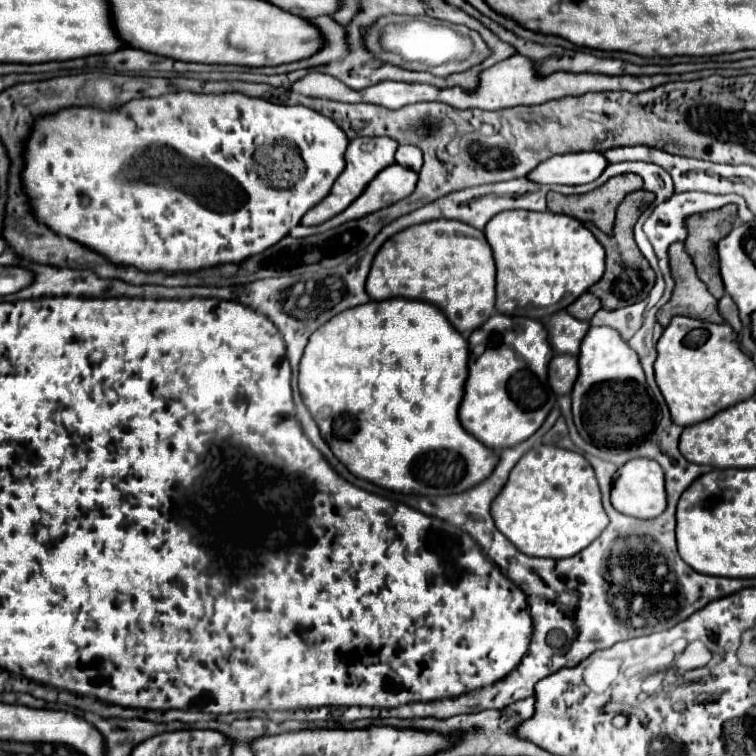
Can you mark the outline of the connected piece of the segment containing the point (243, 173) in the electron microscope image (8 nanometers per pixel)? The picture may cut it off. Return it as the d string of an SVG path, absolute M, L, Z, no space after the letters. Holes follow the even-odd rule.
M167 93L159 97L141 97L131 99L117 109L103 111L99 107L65 107L57 109L57 113L43 115L33 123L33 135L29 135L25 141L25 167L21 169L21 185L25 189L25 195L29 197L29 205L33 207L33 217L39 223L45 223L55 235L73 239L81 243L83 247L89 247L89 251L101 255L105 261L117 267L135 267L143 273L165 273L165 275L177 275L177 273L195 273L201 269L225 265L225 263L243 263L245 259L259 255L261 251L273 247L273 243L279 243L283 237L289 235L293 227L299 225L301 217L313 209L319 201L323 201L335 179L345 169L345 151L349 145L347 135L333 123L333 119L327 119L325 115L303 107L303 105L279 105L269 103L259 97L247 97L243 93L219 93L219 95L205 95L205 93ZM269 139L291 139L301 149L301 157L307 165L307 173L301 181L297 181L289 189L275 189L263 183L257 175L257 165L253 159L255 149L269 141Z

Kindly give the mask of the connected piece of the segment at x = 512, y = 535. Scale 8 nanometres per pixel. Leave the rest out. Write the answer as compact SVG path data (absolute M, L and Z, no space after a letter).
M537 445L521 457L507 485L495 497L491 515L497 529L521 553L531 557L571 557L591 545L609 525L589 461L555 445Z

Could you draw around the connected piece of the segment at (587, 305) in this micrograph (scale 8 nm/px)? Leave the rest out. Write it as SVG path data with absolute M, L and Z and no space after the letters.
M583 293L575 303L567 307L567 311L581 321L589 321L599 309L601 309L601 301L591 293Z

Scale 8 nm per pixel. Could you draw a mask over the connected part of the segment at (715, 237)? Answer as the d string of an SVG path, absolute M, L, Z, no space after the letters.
M725 205L723 209L717 211L705 211L705 213L697 213L691 215L687 219L687 229L689 229L689 237L685 241L685 247L697 267L697 275L699 279L707 285L709 293L717 299L723 297L725 289L723 289L723 281L721 281L721 273L719 273L719 257L717 257L717 243L733 229L733 225L737 225L737 207L735 205Z

